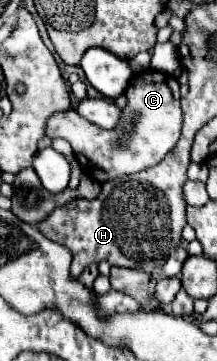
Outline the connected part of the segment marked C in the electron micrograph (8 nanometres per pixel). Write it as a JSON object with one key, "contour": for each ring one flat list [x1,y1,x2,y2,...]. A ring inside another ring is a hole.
{"contour":[[144,70,130,80,125,96,128,98,128,104,122,109,119,124,115,129,104,130,94,124,88,124,88,120,80,118,74,110,54,114,46,126,46,136,68,140,84,174,92,176,100,183,152,168,180,140,183,113,180,110,180,86,174,76,156,70],[132,116,136,116,136,124,130,124,132,142,118,146,118,134,126,132]]}

